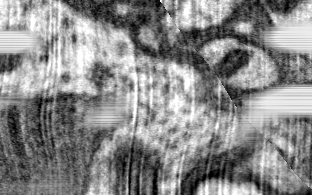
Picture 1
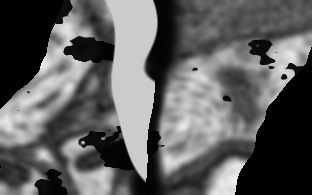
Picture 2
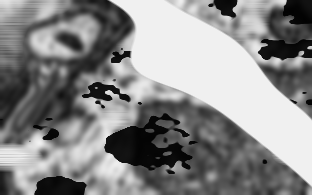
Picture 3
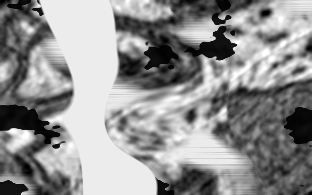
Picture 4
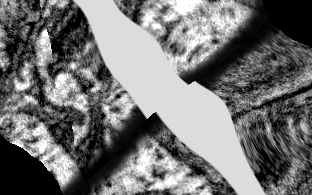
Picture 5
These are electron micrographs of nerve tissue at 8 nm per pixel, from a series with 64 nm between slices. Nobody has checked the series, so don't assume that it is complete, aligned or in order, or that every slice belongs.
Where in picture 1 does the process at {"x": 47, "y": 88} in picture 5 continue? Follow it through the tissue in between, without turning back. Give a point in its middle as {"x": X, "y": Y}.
{"x": 240, "y": 63}

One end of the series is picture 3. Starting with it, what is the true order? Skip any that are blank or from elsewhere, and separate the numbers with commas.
3, 5, 2, 1, 4

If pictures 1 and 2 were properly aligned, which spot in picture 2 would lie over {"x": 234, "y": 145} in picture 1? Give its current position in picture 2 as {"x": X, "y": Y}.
{"x": 169, "y": 171}

